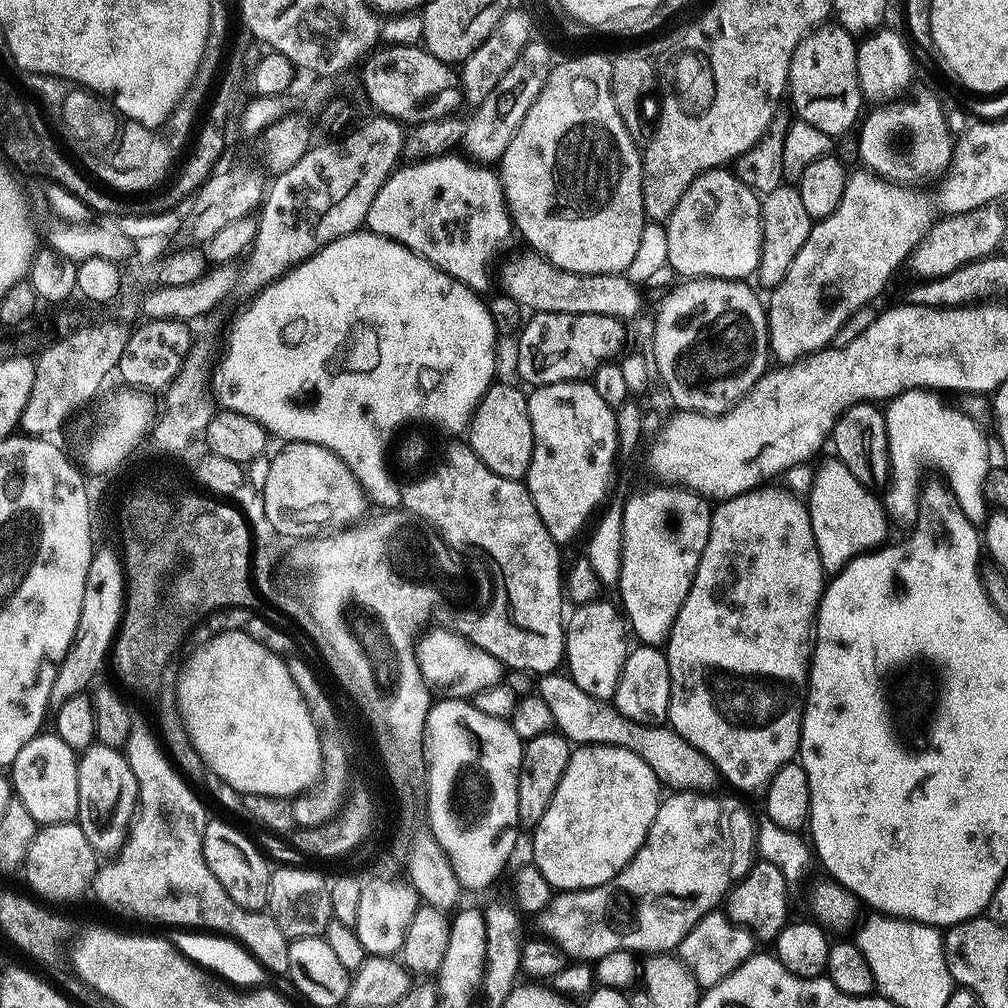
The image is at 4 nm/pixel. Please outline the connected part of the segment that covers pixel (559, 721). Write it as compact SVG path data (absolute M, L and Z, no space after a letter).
M563 671L543 673L537 680L540 681L537 682L536 689L534 689L535 695L540 696L542 702L546 702L552 715L553 725L563 732L573 745L609 744L615 748L630 750L634 754L638 754L638 758L642 758L642 762L646 762L646 766L650 766L650 770L654 770L661 785L665 789L672 788L668 790L673 793L698 792L704 794L715 789L712 787L715 786L716 780L718 781L718 773L710 762L710 758L706 758L706 754L702 754L702 750L690 746L690 742L686 742L686 738L679 736L670 726L639 724L636 720L626 718L616 709L615 703L599 700L586 694L586 690L578 687L572 677Z

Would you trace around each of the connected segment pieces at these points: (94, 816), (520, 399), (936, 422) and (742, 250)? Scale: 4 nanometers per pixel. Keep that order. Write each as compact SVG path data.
M93 742L79 753L78 766L78 814L75 823L97 853L113 853L124 843L127 828L138 806L136 779L128 765L128 759L120 748L111 748Z
M494 382L486 390L472 414L466 429L466 443L491 472L502 478L523 481L528 475L534 450L534 434L530 430L528 397L523 387Z
M909 388L907 392L899 392L887 401L884 421L888 431L890 479L883 489L885 492L882 492L882 503L889 521L893 525L908 524L907 526L912 526L917 523L922 512L922 507L920 508L920 479L923 478L927 468L937 468L948 479L948 484L952 487L953 494L956 495L957 501L955 500L955 503L958 505L959 511L966 514L968 521L976 522L980 516L979 510L972 505L972 500L985 499L986 496L984 482L987 480L990 471L988 444L984 441L979 426L966 413L951 408L940 396L943 395L936 390Z
M727 167L711 168L704 172L682 194L678 206L668 217L668 268L681 272L684 278L703 278L716 276L719 280L749 279L754 270L760 266L760 247L764 237L764 224L760 221L762 200L750 186L746 186Z

